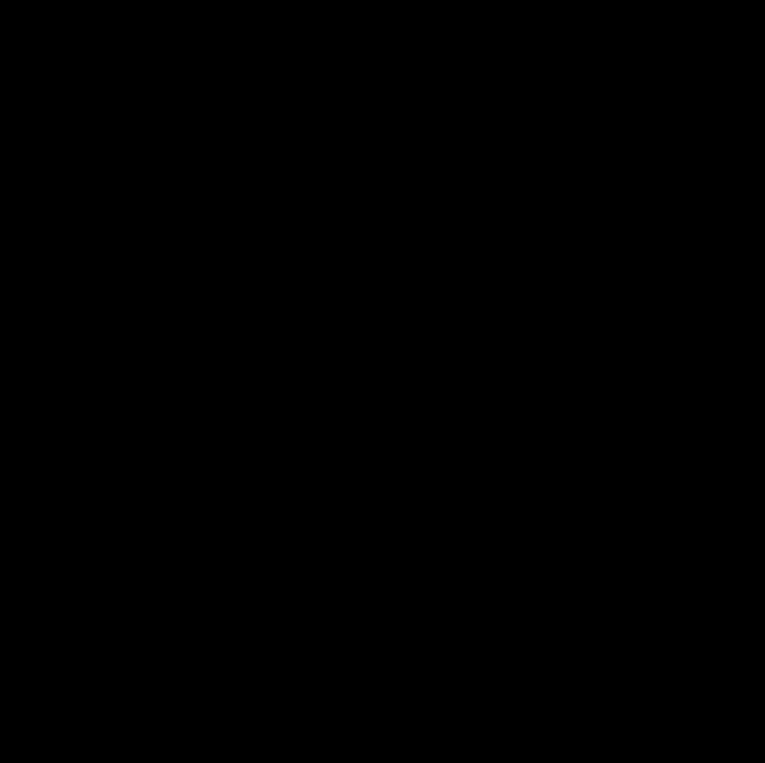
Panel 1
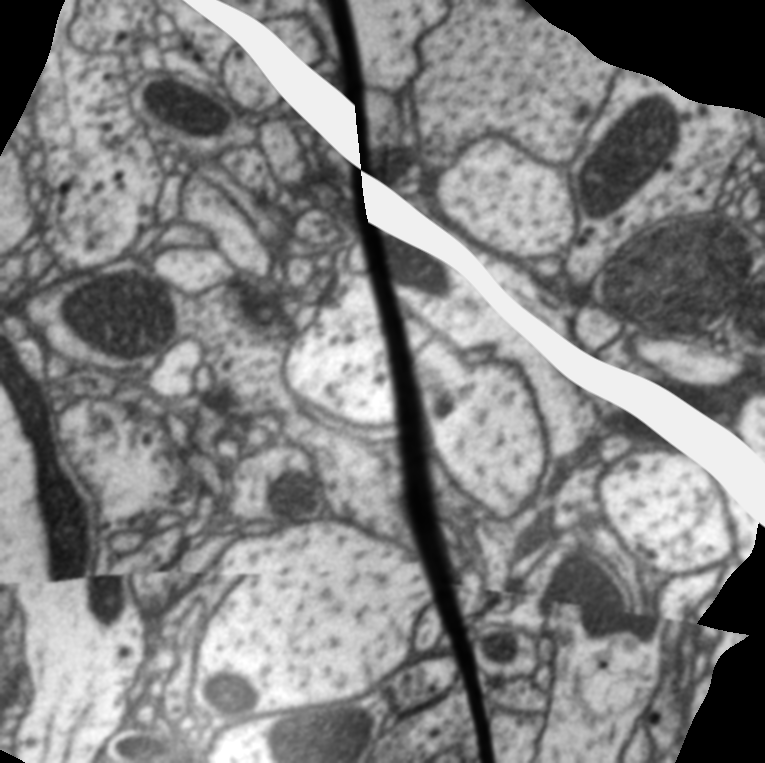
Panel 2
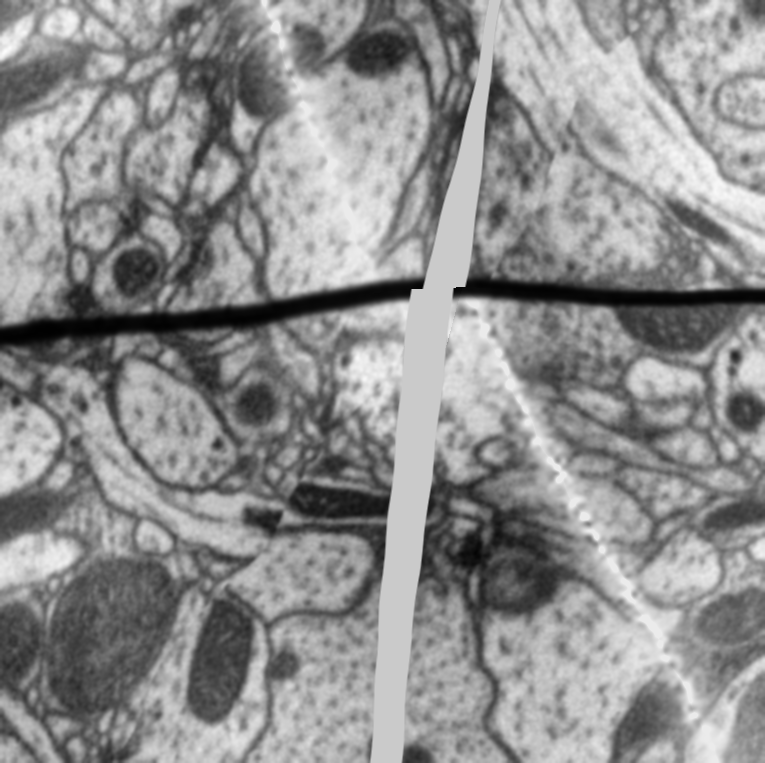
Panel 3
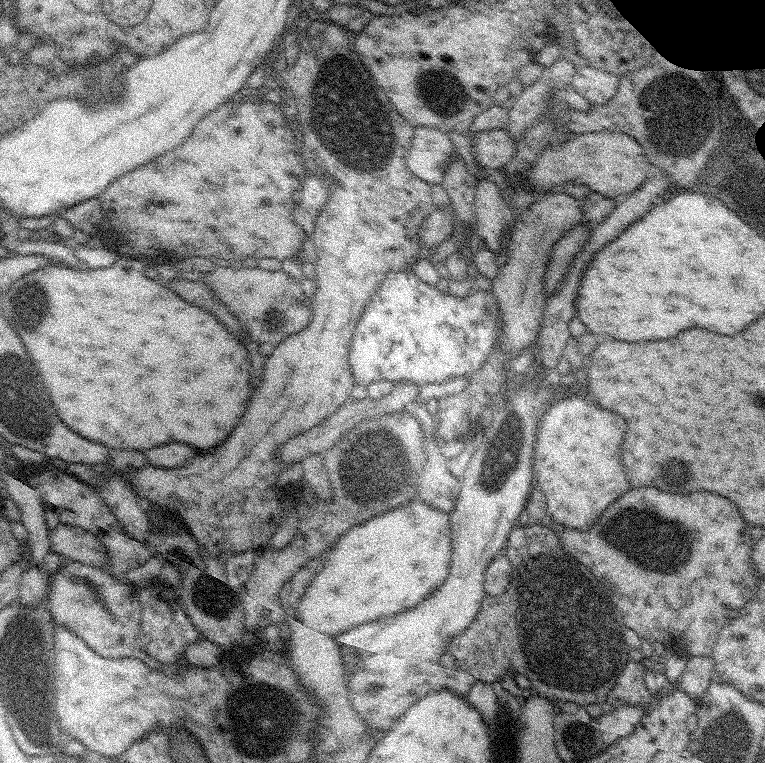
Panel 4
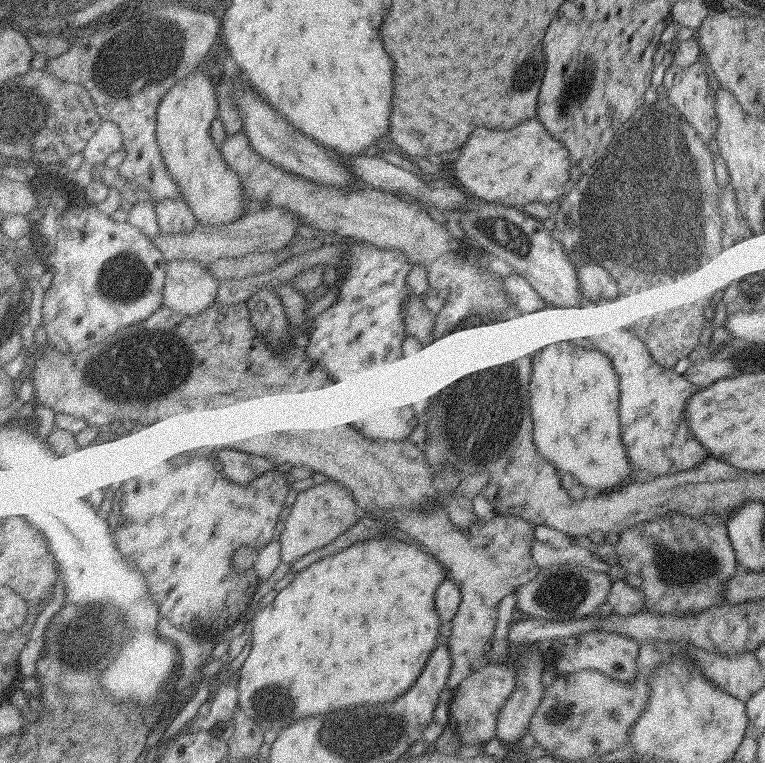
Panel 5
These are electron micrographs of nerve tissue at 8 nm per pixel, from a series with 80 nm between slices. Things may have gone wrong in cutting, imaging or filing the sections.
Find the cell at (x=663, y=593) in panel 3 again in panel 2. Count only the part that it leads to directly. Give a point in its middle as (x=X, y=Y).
(x=256, y=75)

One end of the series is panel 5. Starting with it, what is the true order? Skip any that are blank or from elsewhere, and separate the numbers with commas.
5, 4, 3, 2

